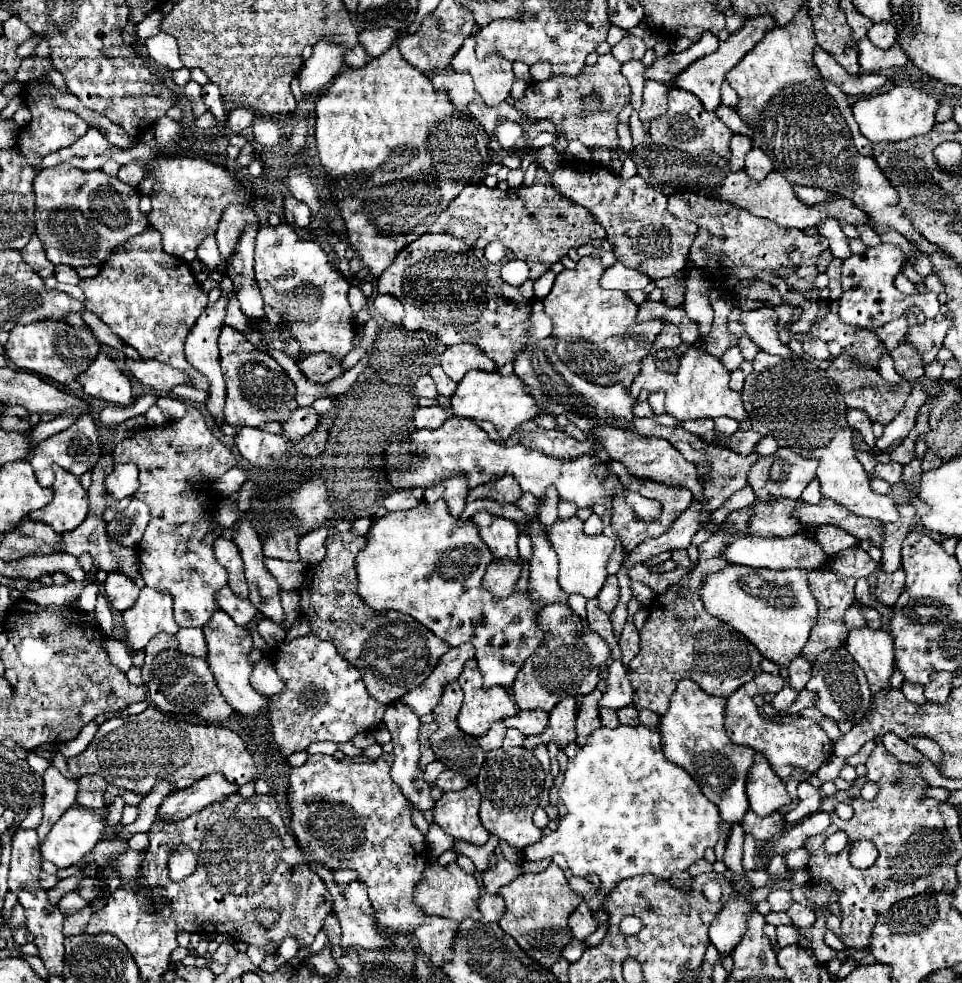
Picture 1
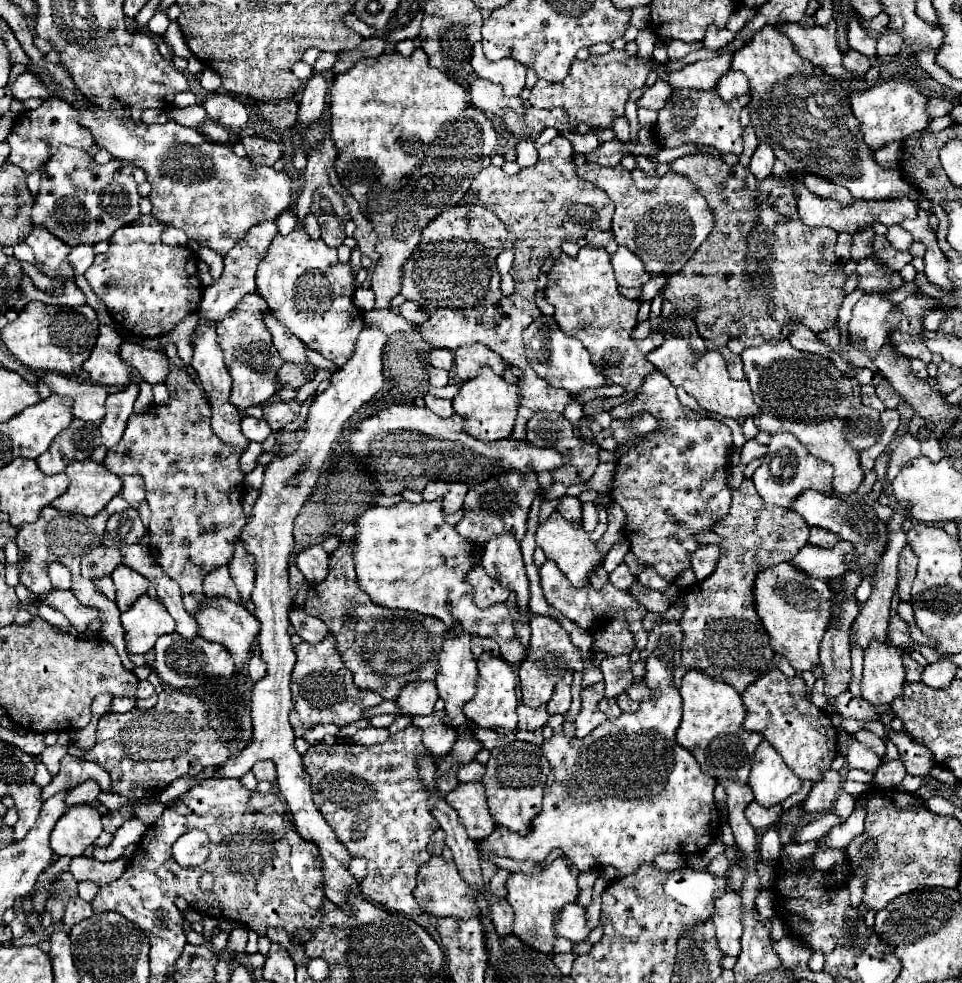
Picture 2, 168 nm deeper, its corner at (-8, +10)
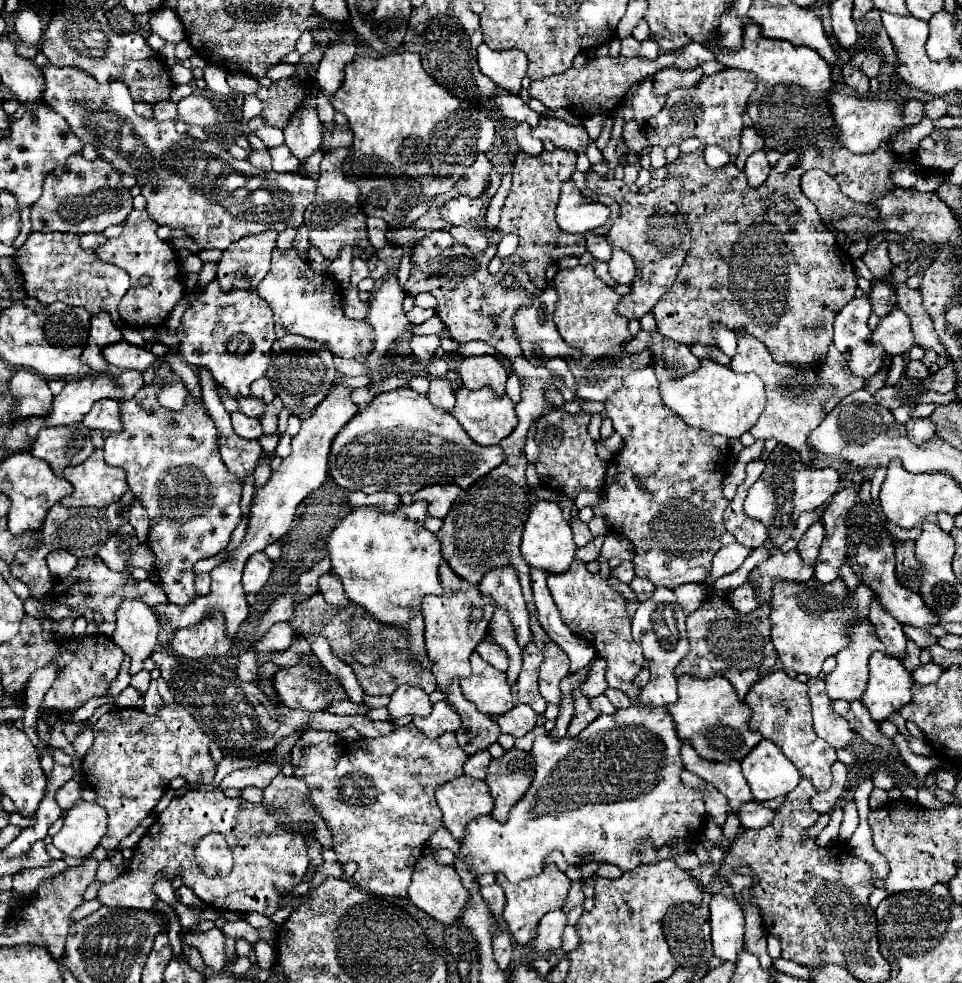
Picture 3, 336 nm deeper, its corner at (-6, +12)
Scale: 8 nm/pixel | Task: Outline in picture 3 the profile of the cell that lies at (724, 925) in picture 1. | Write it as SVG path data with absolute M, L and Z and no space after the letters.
M719 892L713 894L711 898L711 938L713 938L713 952L717 958L725 962L737 960L737 952L743 948L743 926L745 926L745 918L743 918L743 910L737 898L735 896L727 898Z

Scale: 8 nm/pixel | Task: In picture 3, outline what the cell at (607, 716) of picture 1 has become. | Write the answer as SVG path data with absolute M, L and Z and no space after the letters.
M605 694L597 696L597 698L591 698L591 708L603 712L603 714L613 714L615 712L615 706L605 698Z

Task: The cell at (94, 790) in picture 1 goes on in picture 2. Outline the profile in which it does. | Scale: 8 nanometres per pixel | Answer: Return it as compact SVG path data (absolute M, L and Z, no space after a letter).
M87 780L75 788L71 788L65 796L65 804L67 806L77 806L77 804L97 804L97 796L99 796L101 788L95 780Z

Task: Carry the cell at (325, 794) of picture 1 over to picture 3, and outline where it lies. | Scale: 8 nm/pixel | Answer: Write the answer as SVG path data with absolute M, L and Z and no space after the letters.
M411 722L401 728L397 726L393 732L379 738L305 746L293 774L305 780L311 792L311 804L329 826L337 862L357 862L359 870L353 876L355 886L381 898L407 898L417 858L423 854L429 836L443 826L443 818L435 802L435 790L445 782L463 776L463 764L467 758L469 756L457 744L455 734L447 732L437 738L429 738Z

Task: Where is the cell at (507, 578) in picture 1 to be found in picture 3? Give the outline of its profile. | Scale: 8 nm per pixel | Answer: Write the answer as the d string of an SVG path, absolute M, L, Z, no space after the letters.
M443 562L443 566L439 568L439 576L445 592L443 596L425 596L421 612L425 618L425 646L431 660L431 672L437 680L439 690L447 692L455 678L459 680L471 676L469 656L479 640L483 640L487 634L487 624L493 616L495 602L491 600L491 596L479 594L477 584L461 580L455 572L451 572L447 562Z

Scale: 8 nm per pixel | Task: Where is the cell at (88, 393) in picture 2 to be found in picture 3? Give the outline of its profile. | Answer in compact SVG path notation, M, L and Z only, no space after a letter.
M107 398L99 400L95 410L89 412L83 418L83 426L91 430L107 430L107 432L119 432L121 422L119 422L119 402Z

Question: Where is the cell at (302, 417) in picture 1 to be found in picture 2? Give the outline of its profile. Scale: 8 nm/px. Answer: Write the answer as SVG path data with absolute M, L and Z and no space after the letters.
M275 402L275 404L267 404L267 406L261 406L263 408L263 418L265 422L275 430L279 432L287 422L295 420L295 414L291 410L291 406L287 402Z

